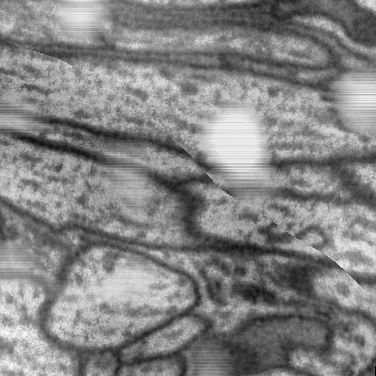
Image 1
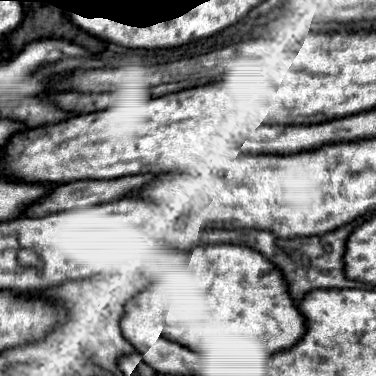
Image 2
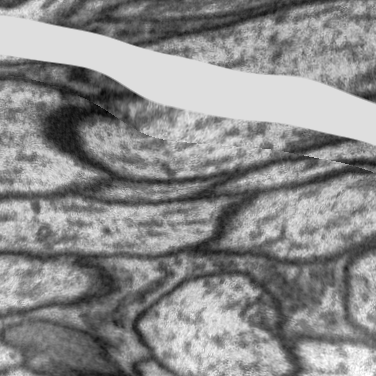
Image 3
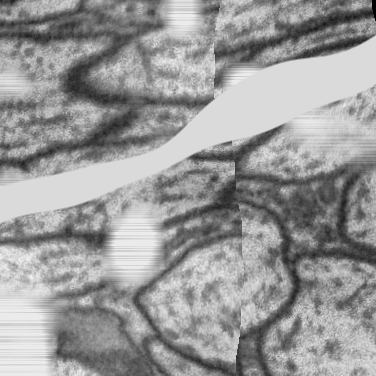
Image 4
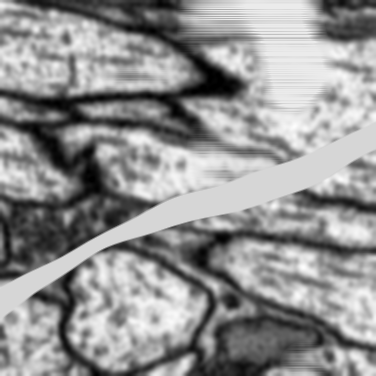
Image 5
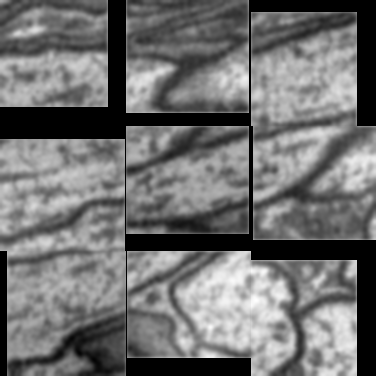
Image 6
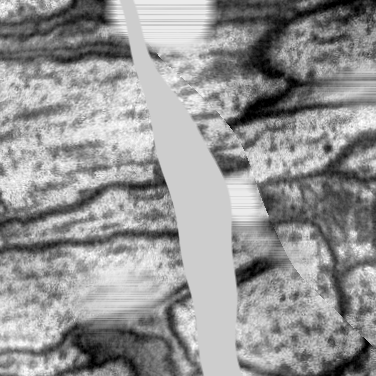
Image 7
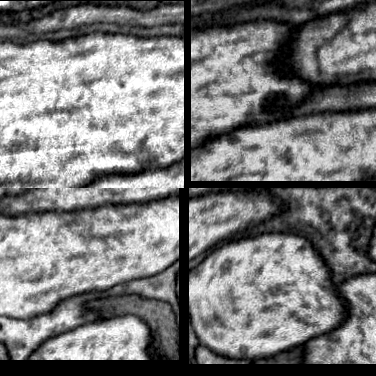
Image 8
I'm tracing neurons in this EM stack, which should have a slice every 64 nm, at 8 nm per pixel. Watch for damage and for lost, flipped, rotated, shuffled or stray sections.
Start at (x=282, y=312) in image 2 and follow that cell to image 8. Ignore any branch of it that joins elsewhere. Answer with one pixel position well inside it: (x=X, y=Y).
(x=256, y=298)

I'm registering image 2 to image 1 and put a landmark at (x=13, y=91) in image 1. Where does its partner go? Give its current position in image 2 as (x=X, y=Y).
(x=338, y=94)

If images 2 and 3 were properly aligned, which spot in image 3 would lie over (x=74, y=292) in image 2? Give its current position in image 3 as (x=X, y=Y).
(x=90, y=267)

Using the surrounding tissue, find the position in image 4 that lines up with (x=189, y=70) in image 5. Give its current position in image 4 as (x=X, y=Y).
(x=149, y=57)

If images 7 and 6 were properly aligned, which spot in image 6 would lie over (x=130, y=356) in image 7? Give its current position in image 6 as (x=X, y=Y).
(x=143, y=337)

